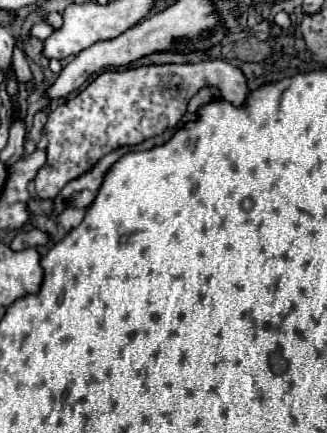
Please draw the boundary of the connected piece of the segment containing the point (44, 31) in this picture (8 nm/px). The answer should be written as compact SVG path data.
M37 22L37 24L33 24L31 26L31 30L29 30L29 36L33 36L33 38L39 38L39 40L47 40L49 36L51 36L51 26L49 24L45 24L45 22Z

